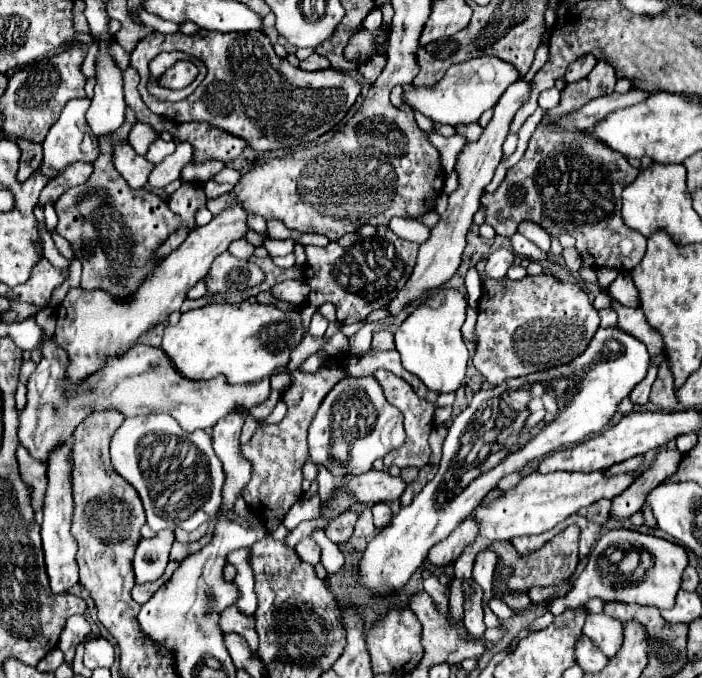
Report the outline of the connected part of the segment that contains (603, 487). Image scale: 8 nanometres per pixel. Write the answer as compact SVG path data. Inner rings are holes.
M531 472L523 476L515 488L503 490L503 494L489 504L483 504L483 502L477 504L477 508L473 508L473 512L469 514L469 518L473 518L479 524L479 534L457 558L457 576L461 576L461 580L469 580L473 564L475 564L475 556L487 550L493 542L513 540L517 536L543 534L551 530L555 524L563 522L573 512L577 512L579 508L587 508L589 504L601 498L613 500L631 482L633 482L631 472L611 476L611 478L607 478L605 472L589 472L589 474L585 472L551 472L551 474Z

